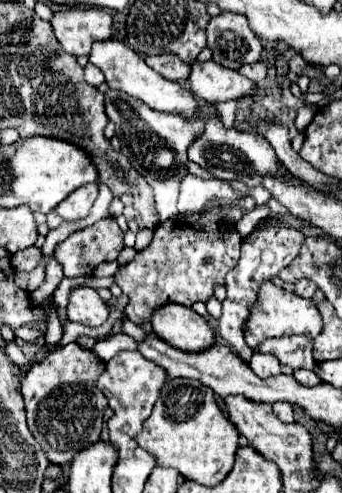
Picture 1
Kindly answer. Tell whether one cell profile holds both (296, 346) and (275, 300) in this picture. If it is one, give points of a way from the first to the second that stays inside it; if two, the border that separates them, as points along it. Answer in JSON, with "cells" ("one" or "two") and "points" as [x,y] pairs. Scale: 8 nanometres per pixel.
{"cells":"two","points":[[257,350],[257,348],[261,345],[261,342],[264,342],[266,339],[271,338],[287,337],[290,335],[301,335],[309,337],[313,340]]}

